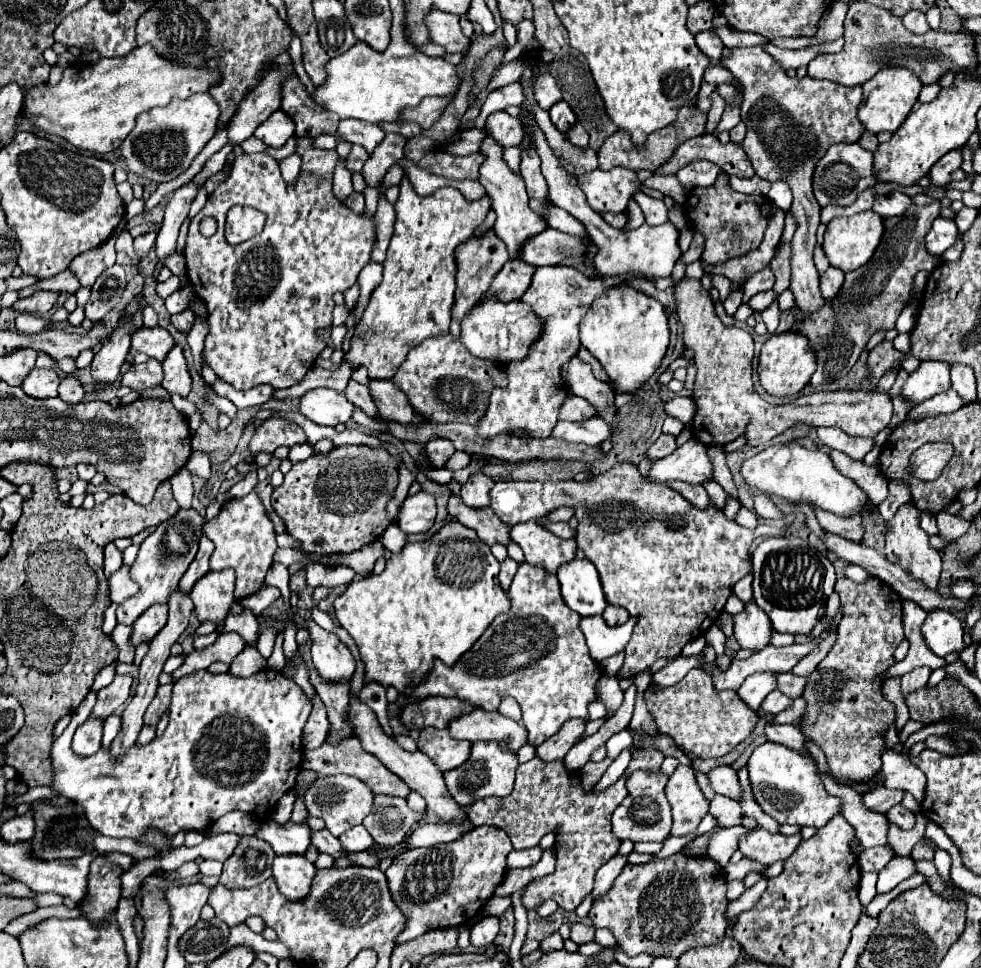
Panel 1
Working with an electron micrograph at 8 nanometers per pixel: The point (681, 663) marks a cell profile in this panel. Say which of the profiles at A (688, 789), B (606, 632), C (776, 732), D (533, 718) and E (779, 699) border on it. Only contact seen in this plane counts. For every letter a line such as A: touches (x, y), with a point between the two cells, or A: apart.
A: apart
B: apart
C: apart
D: apart
E: apart

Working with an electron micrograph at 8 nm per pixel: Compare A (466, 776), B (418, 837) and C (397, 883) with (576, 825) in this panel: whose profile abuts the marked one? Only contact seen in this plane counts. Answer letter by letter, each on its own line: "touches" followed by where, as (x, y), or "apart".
A: touches (498, 796)
B: touches (471, 821)
C: touches (500, 829)

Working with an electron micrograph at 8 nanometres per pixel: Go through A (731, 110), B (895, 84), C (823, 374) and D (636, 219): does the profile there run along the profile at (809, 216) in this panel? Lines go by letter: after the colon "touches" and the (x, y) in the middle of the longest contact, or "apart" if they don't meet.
A: touches (739, 112)
B: touches (858, 109)
C: touches (815, 312)
D: apart

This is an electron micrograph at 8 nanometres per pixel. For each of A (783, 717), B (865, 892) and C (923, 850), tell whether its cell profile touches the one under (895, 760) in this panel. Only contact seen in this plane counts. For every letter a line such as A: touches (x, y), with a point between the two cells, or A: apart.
A: apart
B: apart
C: apart

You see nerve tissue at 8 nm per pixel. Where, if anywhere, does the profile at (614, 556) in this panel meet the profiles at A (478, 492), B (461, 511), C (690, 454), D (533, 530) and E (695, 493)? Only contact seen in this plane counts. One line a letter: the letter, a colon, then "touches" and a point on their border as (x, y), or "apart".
A: touches (489, 494)
B: touches (499, 517)
C: touches (655, 482)
D: touches (524, 522)
E: touches (686, 499)

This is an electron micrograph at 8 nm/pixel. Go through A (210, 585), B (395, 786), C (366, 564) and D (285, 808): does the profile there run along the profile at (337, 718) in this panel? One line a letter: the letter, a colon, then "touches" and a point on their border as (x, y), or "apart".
A: apart
B: touches (338, 742)
C: apart
D: apart

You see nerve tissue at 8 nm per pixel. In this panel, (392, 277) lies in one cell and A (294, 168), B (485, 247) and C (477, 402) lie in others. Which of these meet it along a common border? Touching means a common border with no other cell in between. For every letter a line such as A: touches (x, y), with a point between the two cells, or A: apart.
A: apart
B: touches (454, 275)
C: touches (415, 347)

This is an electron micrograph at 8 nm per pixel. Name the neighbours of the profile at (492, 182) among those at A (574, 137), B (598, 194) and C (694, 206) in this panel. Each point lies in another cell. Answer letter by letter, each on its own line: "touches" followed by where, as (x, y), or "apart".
A: apart
B: apart
C: apart

